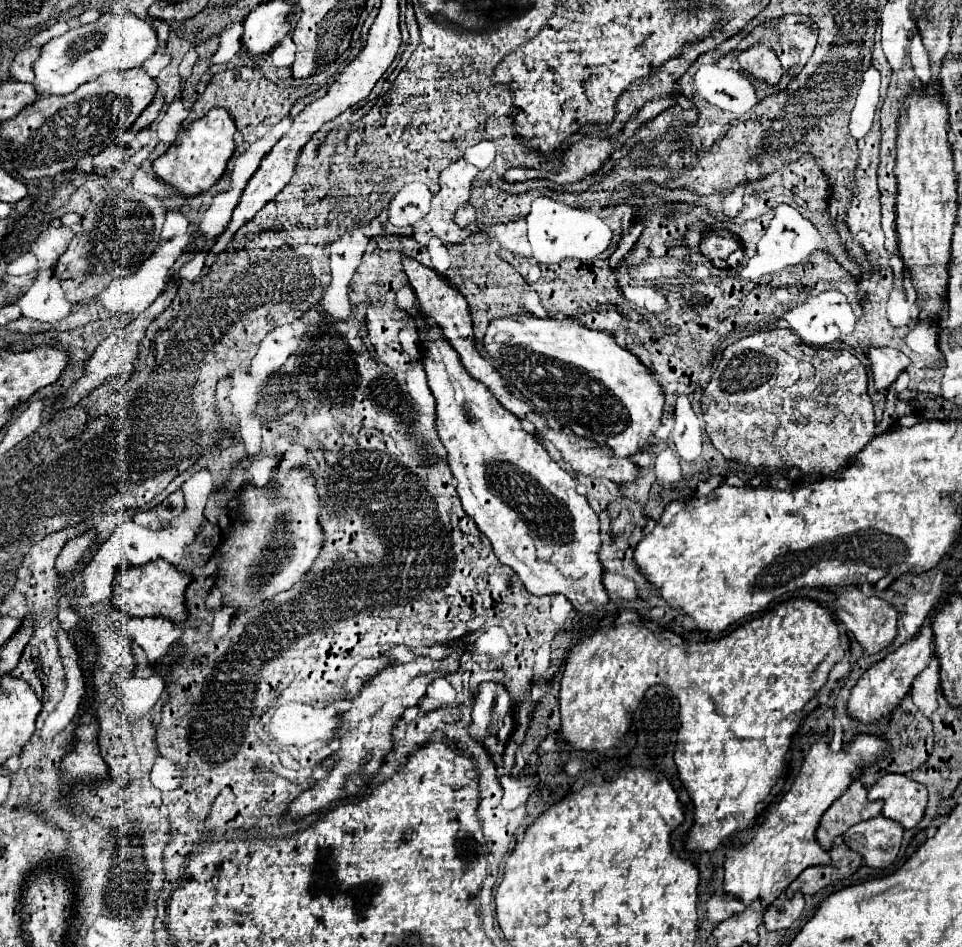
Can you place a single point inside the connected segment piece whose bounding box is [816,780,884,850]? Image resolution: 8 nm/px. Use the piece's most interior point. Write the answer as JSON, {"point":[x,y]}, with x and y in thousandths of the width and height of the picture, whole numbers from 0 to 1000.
{"point":[887,852]}

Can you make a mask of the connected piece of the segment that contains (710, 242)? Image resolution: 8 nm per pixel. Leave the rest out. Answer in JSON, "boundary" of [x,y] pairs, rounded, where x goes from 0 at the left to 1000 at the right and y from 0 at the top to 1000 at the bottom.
{"boundary":[[[738,245],[738,247],[732,247],[730,249],[726,262],[728,262],[728,266],[736,275],[742,275],[742,272],[757,272],[767,262],[767,258],[763,256],[763,251],[757,251],[757,249],[748,249],[744,245]]]}

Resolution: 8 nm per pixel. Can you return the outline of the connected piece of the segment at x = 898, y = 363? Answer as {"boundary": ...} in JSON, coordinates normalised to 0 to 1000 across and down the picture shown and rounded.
{"boundary":[[[904,367],[902,370],[906,395],[909,395],[909,408],[911,412],[919,414],[927,408],[927,403],[944,389],[946,380],[936,370],[927,367]]]}

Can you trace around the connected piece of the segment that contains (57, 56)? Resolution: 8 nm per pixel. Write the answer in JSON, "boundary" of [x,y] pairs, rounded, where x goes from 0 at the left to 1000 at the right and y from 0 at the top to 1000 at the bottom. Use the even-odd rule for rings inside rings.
{"boundary":[[[110,13],[96,25],[75,30],[69,36],[54,40],[44,49],[44,57],[35,68],[37,97],[42,101],[73,99],[83,89],[94,87],[112,74],[135,74],[148,70],[166,51],[160,23],[162,19],[158,17],[143,19],[137,13]]]}

